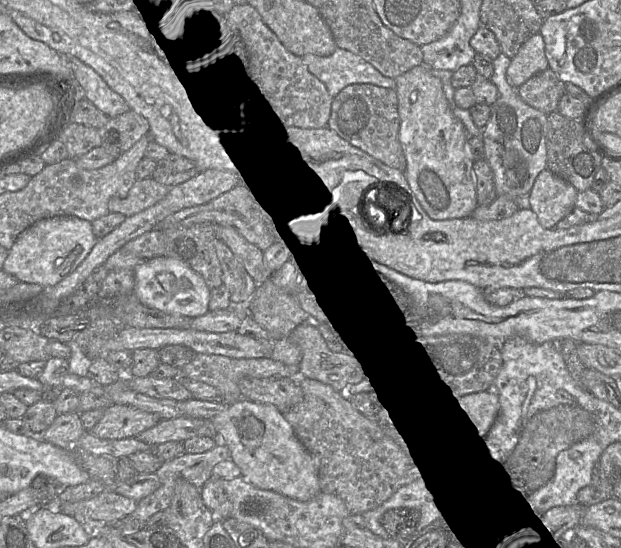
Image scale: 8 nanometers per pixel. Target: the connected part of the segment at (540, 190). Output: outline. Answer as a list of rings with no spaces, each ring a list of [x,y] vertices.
[[[544,169],[526,200],[545,229],[552,229],[575,206],[578,191],[566,180]]]

